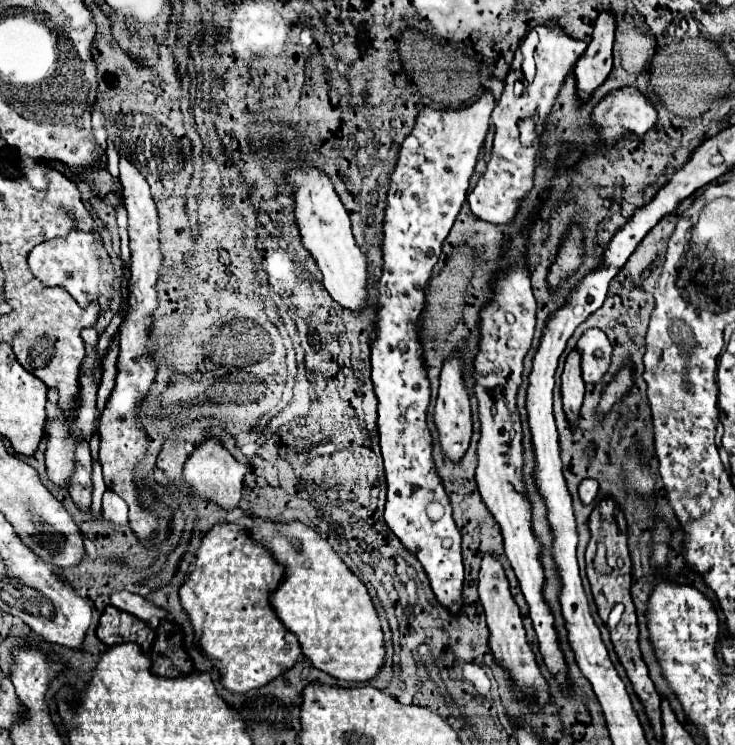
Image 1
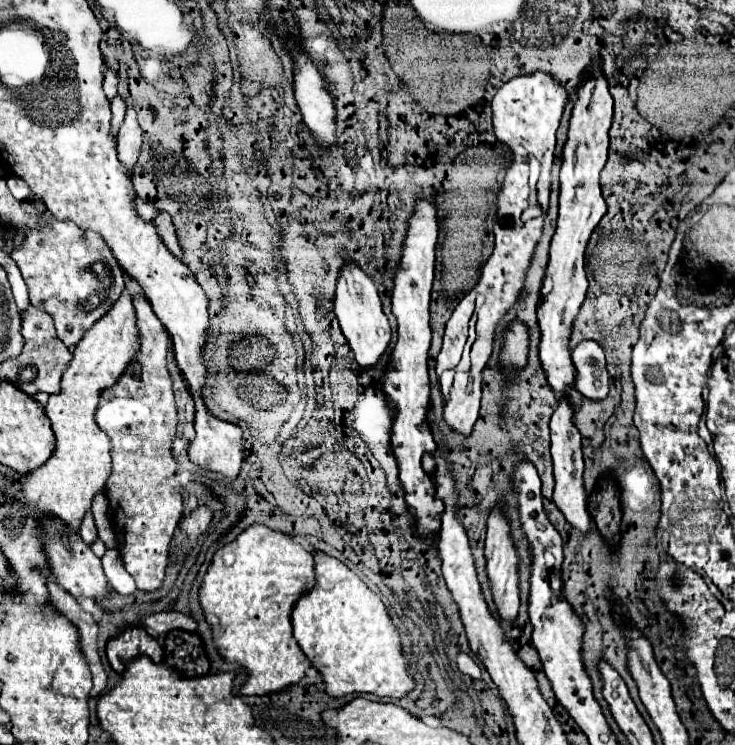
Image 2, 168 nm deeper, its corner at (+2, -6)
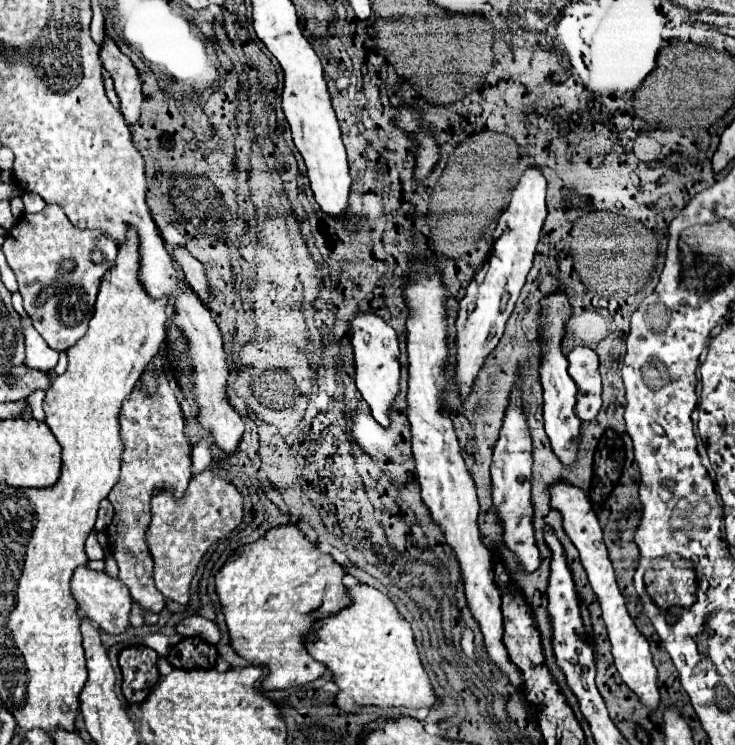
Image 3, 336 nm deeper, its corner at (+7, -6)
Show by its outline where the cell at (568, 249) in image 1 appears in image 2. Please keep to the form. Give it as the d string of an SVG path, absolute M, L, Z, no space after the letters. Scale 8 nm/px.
M599 61L593 65L589 79L579 87L579 97L573 107L569 139L563 149L561 165L561 193L559 193L559 221L551 239L551 255L547 273L543 279L541 301L537 307L537 321L541 329L539 359L547 377L549 387L557 399L567 399L577 411L581 407L581 393L575 389L577 371L573 367L569 335L579 307L585 301L587 277L585 277L585 247L591 231L597 227L601 217L607 213L607 203L599 189L599 173L607 161L609 149L609 127L613 117L613 99L607 89L607 81L601 73Z

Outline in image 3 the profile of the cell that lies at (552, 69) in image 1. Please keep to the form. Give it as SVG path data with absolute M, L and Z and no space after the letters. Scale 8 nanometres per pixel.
M528 167L518 185L512 189L512 199L508 207L502 211L498 219L498 227L494 231L494 245L484 261L484 265L474 273L472 281L466 287L464 297L458 301L456 315L456 373L454 381L458 387L458 397L464 401L472 393L472 385L484 359L496 349L504 325L514 309L518 299L516 287L524 287L526 275L532 267L536 245L540 239L540 229L546 221L546 179L538 167Z

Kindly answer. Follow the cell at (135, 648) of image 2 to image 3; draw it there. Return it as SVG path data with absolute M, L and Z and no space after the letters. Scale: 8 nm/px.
M130 645L120 651L118 663L122 669L122 693L128 699L128 703L142 703L144 697L148 695L148 689L160 679L156 661L158 661L158 653L146 645Z

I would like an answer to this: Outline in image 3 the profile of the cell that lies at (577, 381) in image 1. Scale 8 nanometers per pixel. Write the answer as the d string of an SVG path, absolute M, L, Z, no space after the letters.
M558 479L556 483L552 483L548 487L548 493L550 493L552 507L562 515L562 527L564 527L566 535L570 537L570 541L580 551L580 561L582 561L582 565L588 573L588 581L590 581L590 585L592 585L592 589L594 589L594 593L600 601L602 619L606 623L608 637L610 637L610 643L612 643L612 655L614 655L616 669L618 669L622 681L638 695L642 705L656 711L658 705L660 705L660 691L658 691L658 683L656 683L658 681L658 671L652 663L650 645L648 645L646 637L636 629L632 617L628 615L624 599L622 599L620 589L616 585L614 569L612 569L612 563L608 559L608 551L606 551L606 545L604 545L604 539L602 539L602 527L598 523L596 511L592 509L586 493L580 487L572 485L564 479Z

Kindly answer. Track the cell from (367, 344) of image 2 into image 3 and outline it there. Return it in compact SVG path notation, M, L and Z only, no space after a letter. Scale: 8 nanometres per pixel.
M358 311L350 323L352 329L352 347L354 347L354 367L356 367L356 387L368 403L372 417L380 425L388 425L388 411L398 395L400 363L398 363L398 337L396 331L376 313Z

